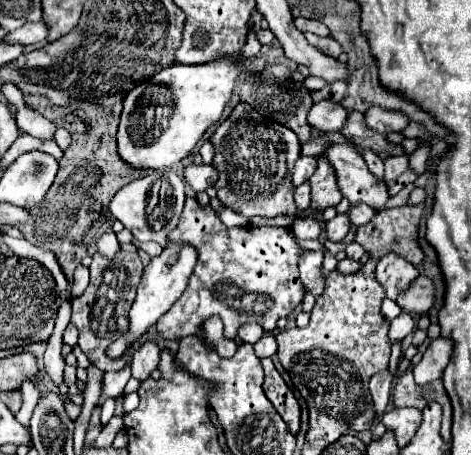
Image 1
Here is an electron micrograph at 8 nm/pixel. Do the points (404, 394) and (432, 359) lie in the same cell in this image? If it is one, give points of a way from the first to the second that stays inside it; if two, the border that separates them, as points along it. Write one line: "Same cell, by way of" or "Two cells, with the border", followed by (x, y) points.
Two cells, with the border (412, 370), (414, 380), (419, 385), (426, 385), (432, 383), (433, 381), (436, 381), (437, 379), (442, 378)

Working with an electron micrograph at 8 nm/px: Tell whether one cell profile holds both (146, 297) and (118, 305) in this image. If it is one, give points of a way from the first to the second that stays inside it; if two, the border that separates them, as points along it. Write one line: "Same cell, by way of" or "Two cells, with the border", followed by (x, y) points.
Two cells, with the border (110, 344), (117, 340), (118, 336), (126, 336), (129, 332), (129, 311), (133, 306), (144, 267)

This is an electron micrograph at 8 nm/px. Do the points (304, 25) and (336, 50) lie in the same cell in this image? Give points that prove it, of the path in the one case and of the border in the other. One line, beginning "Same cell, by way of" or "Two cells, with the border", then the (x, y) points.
Two cells, with the border (304, 34), (309, 32), (323, 37), (330, 36)

